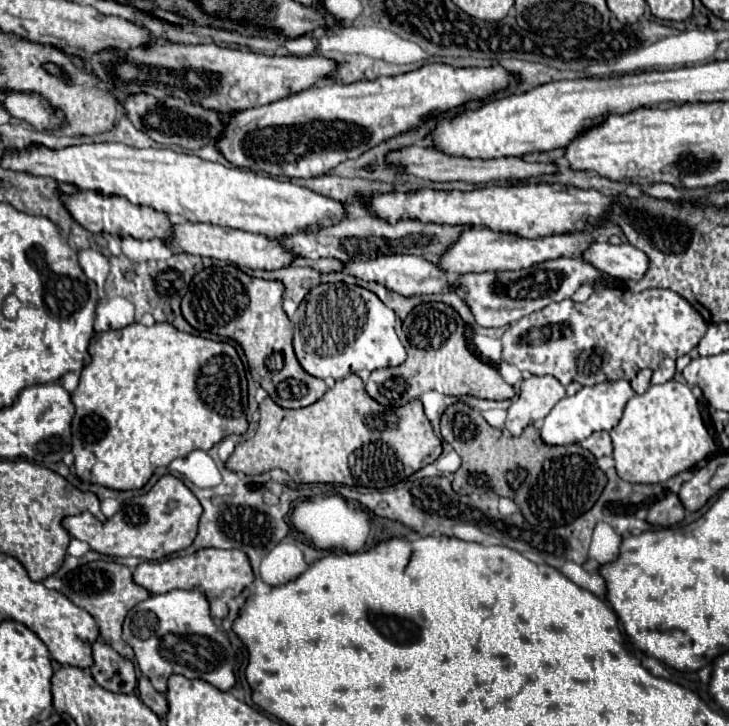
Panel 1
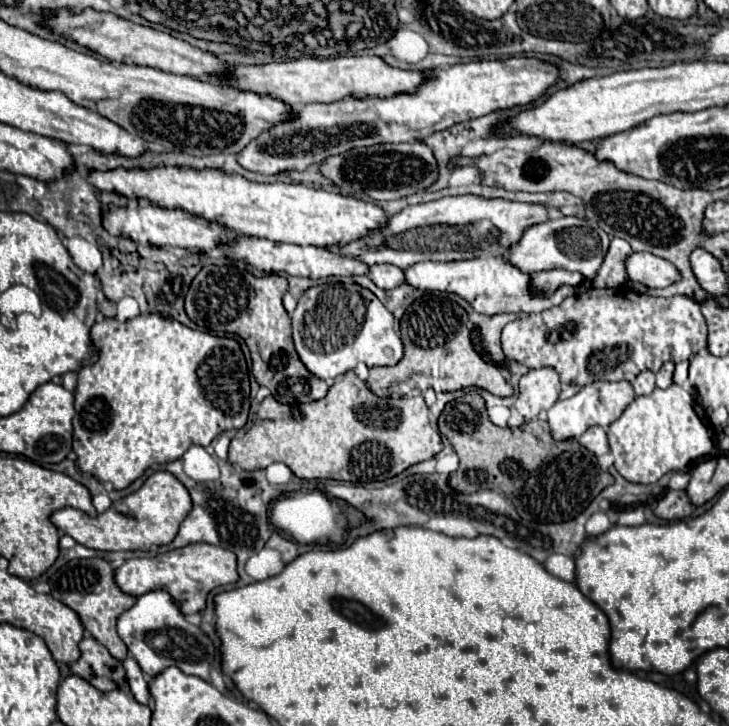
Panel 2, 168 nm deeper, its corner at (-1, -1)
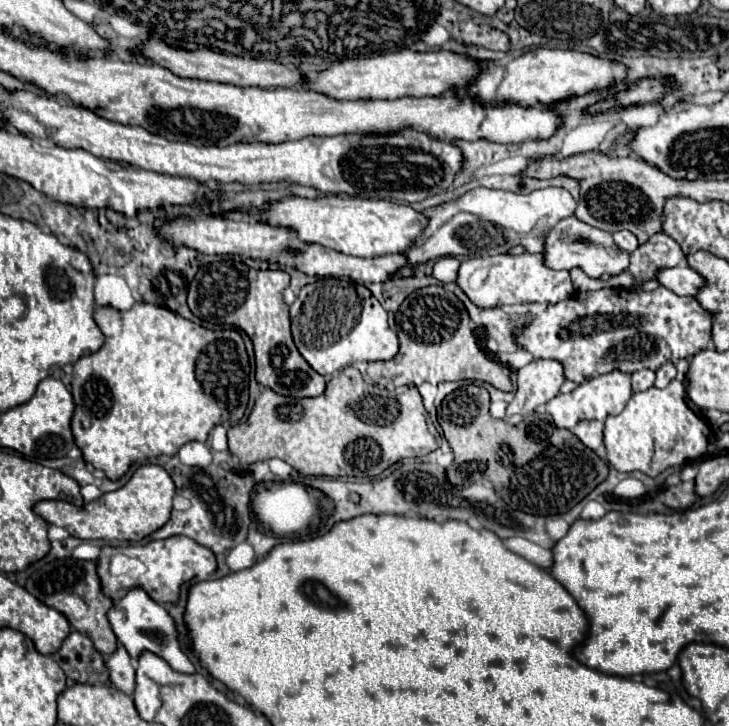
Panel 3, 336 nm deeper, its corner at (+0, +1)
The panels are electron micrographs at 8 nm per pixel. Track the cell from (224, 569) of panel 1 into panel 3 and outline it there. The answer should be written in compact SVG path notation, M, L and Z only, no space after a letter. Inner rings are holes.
M171 536L165 540L151 540L145 546L143 544L129 544L129 546L103 546L99 560L97 560L97 574L101 580L101 590L105 596L109 596L113 602L121 600L127 590L131 588L143 588L157 604L177 602L179 590L185 582L197 578L203 580L207 574L213 574L217 568L215 556L209 548L197 544L195 540L189 540L187 536ZM117 552L123 552L127 556L135 556L143 564L143 574L139 578L131 578L127 574L109 574L109 558Z

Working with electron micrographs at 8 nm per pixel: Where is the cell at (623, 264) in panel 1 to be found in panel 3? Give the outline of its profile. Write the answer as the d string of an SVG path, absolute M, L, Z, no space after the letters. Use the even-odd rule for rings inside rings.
M685 262L675 268L661 270L657 274L657 280L661 282L661 286L673 290L679 296L697 296L699 290L705 286L705 278Z

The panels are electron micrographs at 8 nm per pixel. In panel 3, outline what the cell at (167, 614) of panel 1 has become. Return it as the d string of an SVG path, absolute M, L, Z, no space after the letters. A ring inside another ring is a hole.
M133 588L129 590L121 600L117 600L111 610L107 612L107 618L111 622L111 628L117 636L117 640L125 646L125 650L129 652L131 658L137 658L143 650L149 650L157 656L161 656L165 662L169 662L169 666L177 672L185 672L185 674L193 674L195 668L191 664L191 660L187 658L187 652L183 650L179 638L177 638L177 630L175 624L171 620L171 616L167 614L165 606L153 602L147 592L143 592L141 588Z

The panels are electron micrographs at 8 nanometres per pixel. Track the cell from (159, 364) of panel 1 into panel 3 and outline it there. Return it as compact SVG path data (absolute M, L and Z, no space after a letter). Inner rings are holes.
M135 302L133 308L125 312L111 306L95 308L95 322L107 340L97 352L79 358L73 364L71 394L75 400L75 414L71 428L85 462L103 470L107 478L119 480L139 458L145 460L161 454L175 456L179 448L191 440L205 442L215 424L221 424L223 420L237 424L243 418L251 366L243 338L237 330L209 330L169 308L149 302Z

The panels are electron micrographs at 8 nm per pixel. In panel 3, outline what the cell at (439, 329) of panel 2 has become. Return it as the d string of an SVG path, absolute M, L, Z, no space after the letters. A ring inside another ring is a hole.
M427 286L411 292L395 314L395 332L401 344L397 356L387 362L369 362L367 366L367 376L379 386L419 386L423 382L439 384L447 380L483 380L503 392L513 390L509 376L503 372L503 366L489 360L477 346L463 302L443 286Z

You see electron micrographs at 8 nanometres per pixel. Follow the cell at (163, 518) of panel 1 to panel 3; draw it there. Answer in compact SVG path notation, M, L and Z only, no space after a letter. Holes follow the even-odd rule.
M157 464L139 466L129 482L119 490L101 494L97 500L79 506L73 506L65 500L41 500L33 506L45 522L65 528L71 536L81 540L119 540L119 542L137 542L169 520L171 500L175 496L175 484L171 476Z

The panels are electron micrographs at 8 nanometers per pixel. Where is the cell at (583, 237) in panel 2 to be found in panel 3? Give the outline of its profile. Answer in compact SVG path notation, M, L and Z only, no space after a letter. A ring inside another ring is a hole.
M569 216L559 224L555 224L549 236L545 238L545 264L553 270L571 270L579 266L591 278L601 278L601 274L619 276L629 266L629 252L621 250L613 242L613 236L609 232L593 228L577 220L575 216Z

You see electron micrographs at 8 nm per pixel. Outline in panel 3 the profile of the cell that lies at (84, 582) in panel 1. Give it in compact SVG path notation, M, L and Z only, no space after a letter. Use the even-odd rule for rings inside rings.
M63 558L63 560L39 560L25 570L27 578L23 580L23 588L33 594L37 600L41 600L45 606L61 612L67 616L67 622L71 628L77 632L89 636L95 644L95 648L103 656L111 656L117 648L117 638L107 622L107 610L113 606L113 602L101 592L101 584L97 580L95 572L95 562L85 562L85 560L73 560L73 558Z

